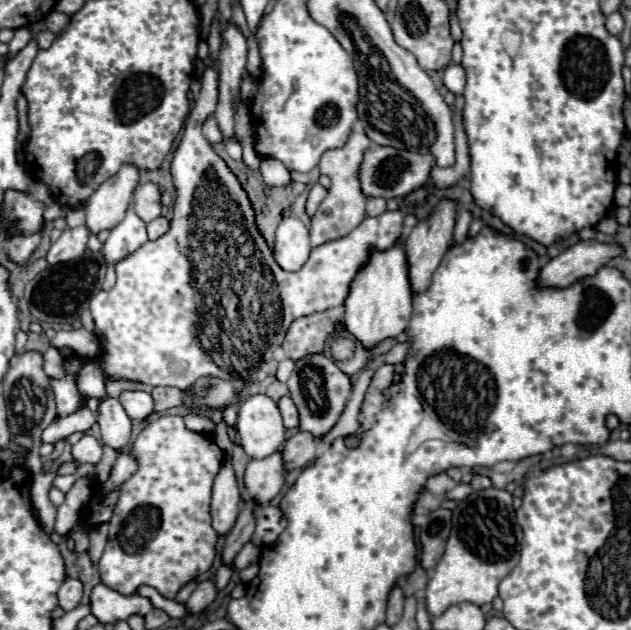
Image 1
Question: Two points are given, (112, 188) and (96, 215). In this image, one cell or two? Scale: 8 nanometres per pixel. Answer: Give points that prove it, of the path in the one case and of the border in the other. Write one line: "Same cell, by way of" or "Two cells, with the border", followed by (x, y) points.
Same cell, by way of (97, 201)

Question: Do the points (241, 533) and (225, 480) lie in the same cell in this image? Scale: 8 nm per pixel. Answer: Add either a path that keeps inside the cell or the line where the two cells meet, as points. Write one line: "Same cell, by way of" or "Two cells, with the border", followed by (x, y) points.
Two cells, with the border (227, 534), (236, 523), (238, 514), (240, 513), (241, 503), (243, 503), (244, 499)

